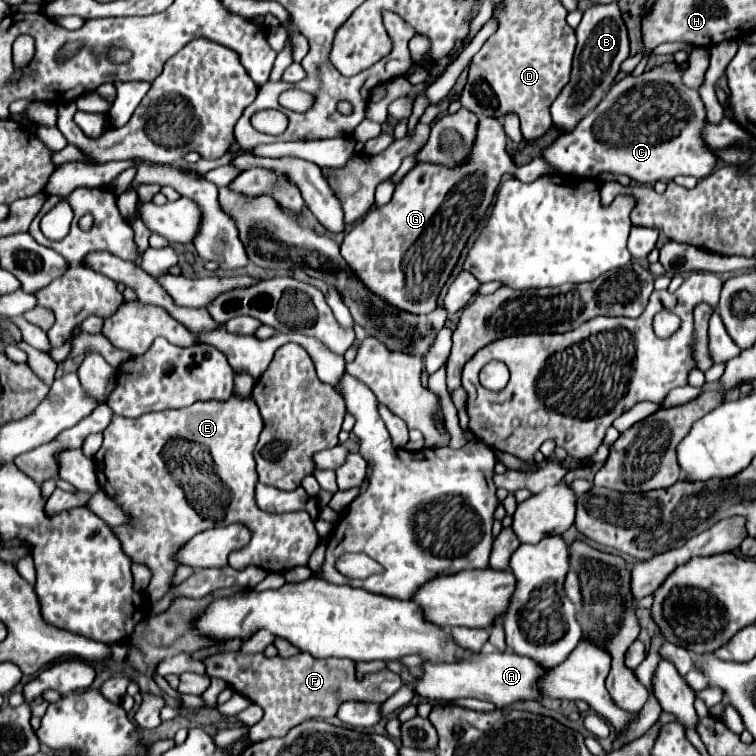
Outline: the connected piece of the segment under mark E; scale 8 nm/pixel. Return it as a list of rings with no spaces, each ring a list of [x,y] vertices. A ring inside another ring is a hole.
[[[233,395],[227,401],[197,401],[183,409],[167,409],[157,413],[147,413],[137,419],[127,419],[115,415],[111,425],[103,431],[103,445],[95,455],[95,473],[99,485],[105,493],[115,499],[127,513],[131,513],[133,523],[123,527],[113,527],[121,539],[123,551],[135,561],[151,569],[153,577],[147,587],[151,601],[161,599],[169,589],[179,567],[175,553],[197,533],[225,527],[231,523],[247,525],[255,535],[253,541],[229,555],[229,565],[243,569],[247,565],[257,565],[265,571],[287,571],[299,565],[307,565],[311,553],[319,545],[319,535],[315,531],[313,519],[309,513],[291,511],[291,513],[267,513],[255,505],[255,459],[253,451],[263,429],[263,417],[259,407],[251,397]]]

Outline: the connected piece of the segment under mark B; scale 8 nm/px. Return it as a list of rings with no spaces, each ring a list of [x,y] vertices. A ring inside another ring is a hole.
[[[617,3],[589,7],[583,13],[575,34],[577,45],[575,61],[573,61],[573,69],[571,69],[571,79],[563,87],[559,97],[551,103],[553,129],[557,129],[559,133],[567,133],[567,131],[575,129],[575,125],[599,105],[599,101],[611,89],[611,85],[621,69],[621,63],[629,57],[627,27],[623,23],[623,17],[621,17]]]

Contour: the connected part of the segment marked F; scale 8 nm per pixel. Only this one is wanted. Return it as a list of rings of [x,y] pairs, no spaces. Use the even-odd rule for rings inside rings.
[[[221,651],[201,659],[209,677],[219,677],[227,681],[237,693],[245,695],[259,707],[263,707],[265,717],[249,729],[249,739],[253,743],[271,737],[283,737],[291,727],[307,719],[329,719],[339,711],[343,701],[367,701],[383,703],[395,691],[403,687],[403,679],[393,671],[379,671],[375,675],[357,675],[355,663],[351,659],[315,659],[309,653],[299,653],[295,657],[265,657],[263,653],[239,653]]]

